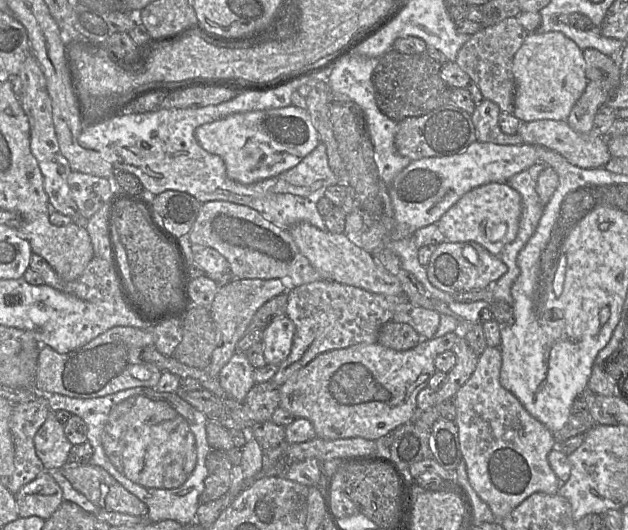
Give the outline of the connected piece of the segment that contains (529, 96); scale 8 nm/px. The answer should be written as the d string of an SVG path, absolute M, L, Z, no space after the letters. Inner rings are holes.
M529 33L513 58L513 115L522 122L543 119L567 121L573 106L587 86L585 69L583 51L563 33Z

